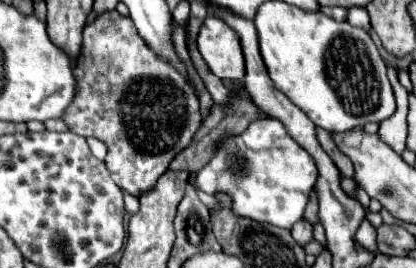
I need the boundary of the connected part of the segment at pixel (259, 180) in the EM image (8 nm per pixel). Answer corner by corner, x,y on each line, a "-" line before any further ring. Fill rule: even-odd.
257,118
243,134
227,138
213,160
197,174
197,186
203,192
215,194
217,190
223,190
231,194
233,212
237,216
279,228
291,228
303,216
315,180
317,168
313,158
275,118

